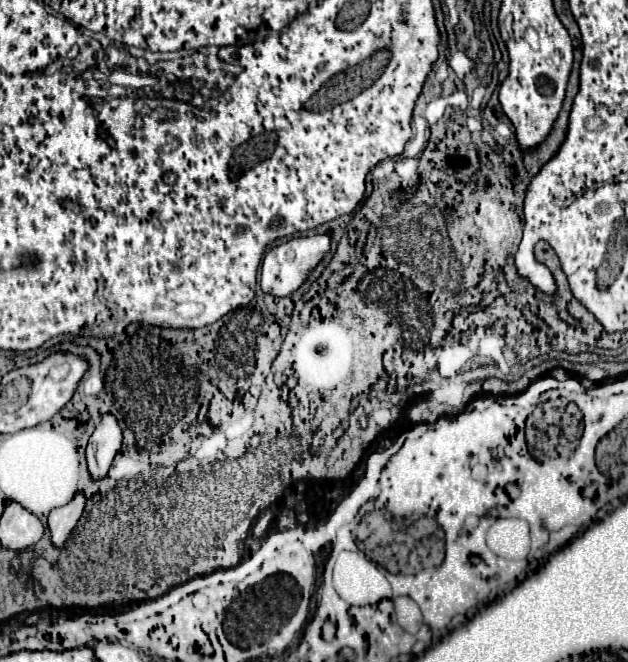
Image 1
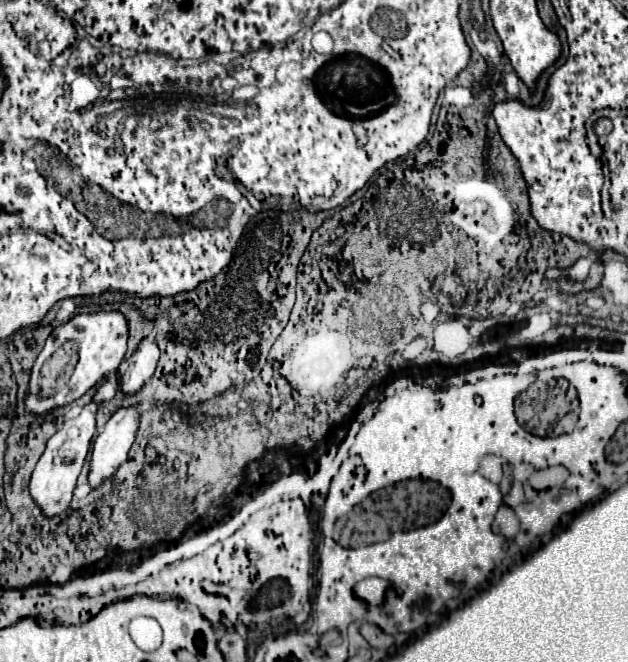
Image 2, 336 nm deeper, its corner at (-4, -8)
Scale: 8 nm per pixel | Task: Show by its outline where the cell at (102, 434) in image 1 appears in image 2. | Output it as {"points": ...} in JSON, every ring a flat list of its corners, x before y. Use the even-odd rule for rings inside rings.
{"points":[[142,340,138,350,118,368,120,390,124,394,136,394,138,390,142,390,142,386,148,382,148,378,152,378,156,370,158,356,160,356,158,346,150,340]]}

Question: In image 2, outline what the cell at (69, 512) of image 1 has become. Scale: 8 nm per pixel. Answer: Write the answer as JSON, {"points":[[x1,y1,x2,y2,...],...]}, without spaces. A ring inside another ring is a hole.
{"points":[[122,408,106,422,104,430,96,436,88,470,90,490,98,490,106,480,110,480,126,460,128,450,134,442,134,434,138,430,138,416,138,408]]}

